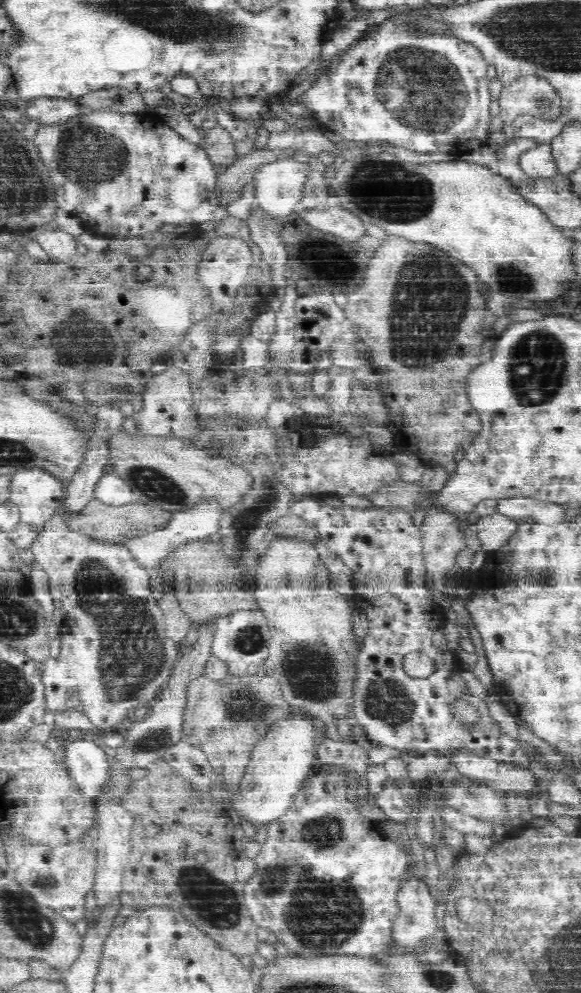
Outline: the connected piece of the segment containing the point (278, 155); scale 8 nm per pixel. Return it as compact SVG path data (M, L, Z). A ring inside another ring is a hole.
M300 148L292 149L255 149L236 157L236 160L227 167L224 174L218 176L219 190L223 193L223 202L231 203L236 199L237 195L241 194L244 186L254 180L254 178L262 170L262 166L278 162L278 160L286 160L300 154Z

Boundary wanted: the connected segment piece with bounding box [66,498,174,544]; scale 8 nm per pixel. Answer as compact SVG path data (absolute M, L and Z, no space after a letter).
M95 498L86 508L83 508L82 514L78 518L66 517L66 520L68 520L68 525L74 530L80 529L94 538L124 544L129 538L140 536L150 532L152 529L166 526L172 518L174 518L172 511L165 511L150 505L134 502L116 506L106 504Z

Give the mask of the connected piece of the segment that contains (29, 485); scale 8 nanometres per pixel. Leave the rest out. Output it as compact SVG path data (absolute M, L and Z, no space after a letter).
M23 469L14 472L9 479L9 502L18 506L22 521L34 523L41 530L43 522L47 521L52 513L60 512L65 491L62 483L54 476L41 469Z

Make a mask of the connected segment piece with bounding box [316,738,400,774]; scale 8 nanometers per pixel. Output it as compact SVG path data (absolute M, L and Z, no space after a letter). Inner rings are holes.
M326 740L322 744L317 743L317 758L320 756L326 764L340 764L350 766L358 774L364 774L370 764L386 762L394 756L400 756L400 752L390 750L388 746L382 746L378 742L362 742L362 744L346 744L346 742L334 742Z

